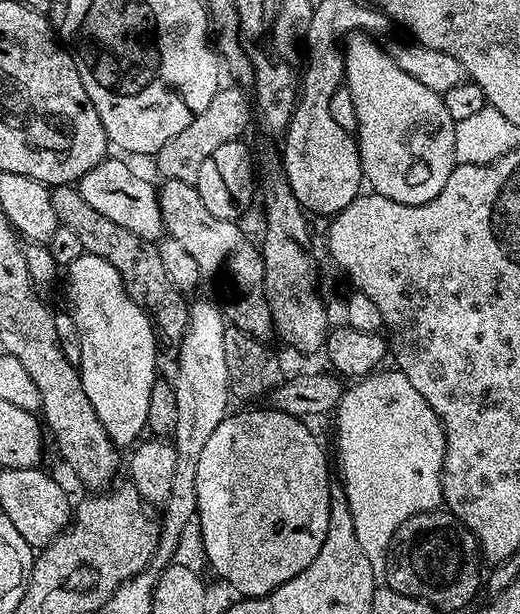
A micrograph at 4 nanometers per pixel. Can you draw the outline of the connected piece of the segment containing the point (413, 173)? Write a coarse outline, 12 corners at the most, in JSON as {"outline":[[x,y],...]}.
{"outline":[[365,31],[344,41],[367,185],[423,204],[455,120]]}

